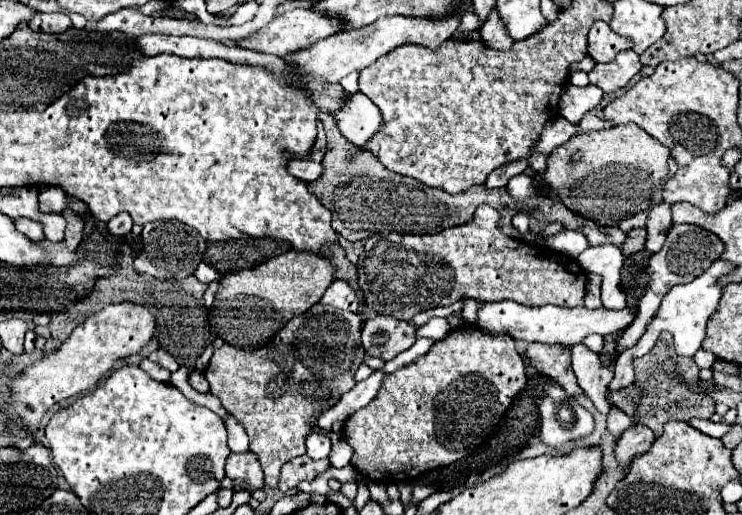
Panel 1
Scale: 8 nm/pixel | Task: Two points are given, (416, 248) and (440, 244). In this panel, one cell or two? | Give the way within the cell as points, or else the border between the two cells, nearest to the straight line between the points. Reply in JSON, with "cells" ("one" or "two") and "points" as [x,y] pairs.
{"cells":"one","points":[[428,248]]}

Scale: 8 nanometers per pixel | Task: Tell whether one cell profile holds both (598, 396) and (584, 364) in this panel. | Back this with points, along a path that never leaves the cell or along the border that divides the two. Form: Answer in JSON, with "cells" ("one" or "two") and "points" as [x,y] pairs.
{"cells":"one","points":[[595,378]]}

